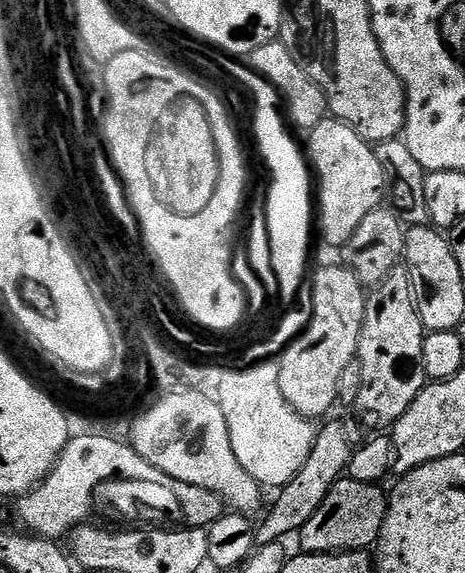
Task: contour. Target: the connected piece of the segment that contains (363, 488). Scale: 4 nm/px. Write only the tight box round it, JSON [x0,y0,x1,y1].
[300,479,388,554]

